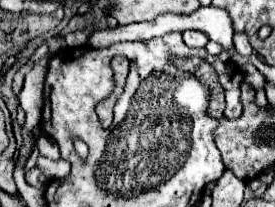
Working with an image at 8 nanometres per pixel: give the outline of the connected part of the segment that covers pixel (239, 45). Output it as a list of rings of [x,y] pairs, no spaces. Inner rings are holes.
[[[234,33],[234,49],[246,57],[252,53],[252,47],[250,47],[246,33]]]

